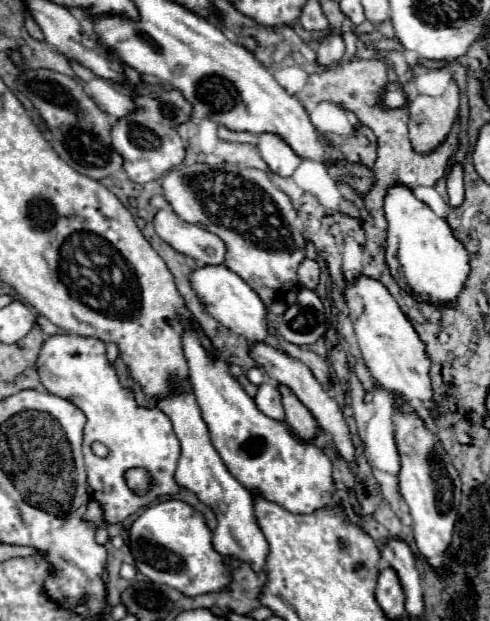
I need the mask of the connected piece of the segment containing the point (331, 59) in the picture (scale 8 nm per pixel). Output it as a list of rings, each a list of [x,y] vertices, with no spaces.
[[[333,33],[329,37],[325,37],[317,49],[317,57],[319,61],[323,61],[323,65],[335,65],[345,51],[345,43],[343,37],[339,33]]]

